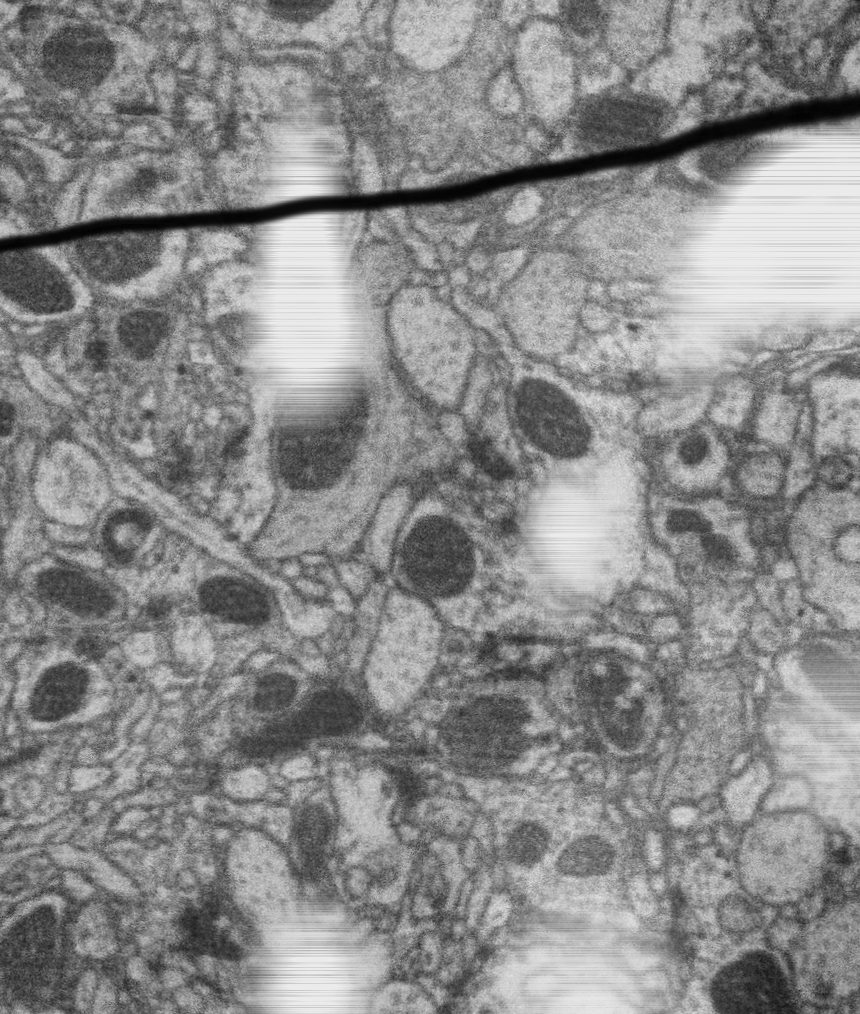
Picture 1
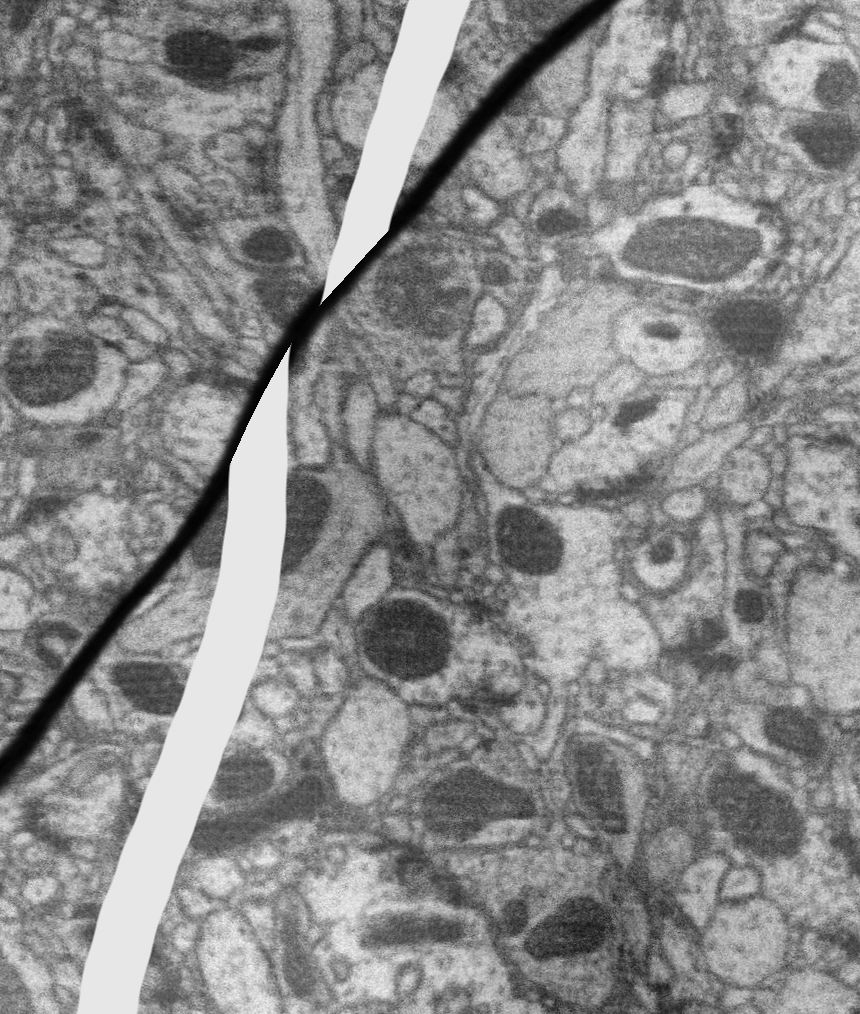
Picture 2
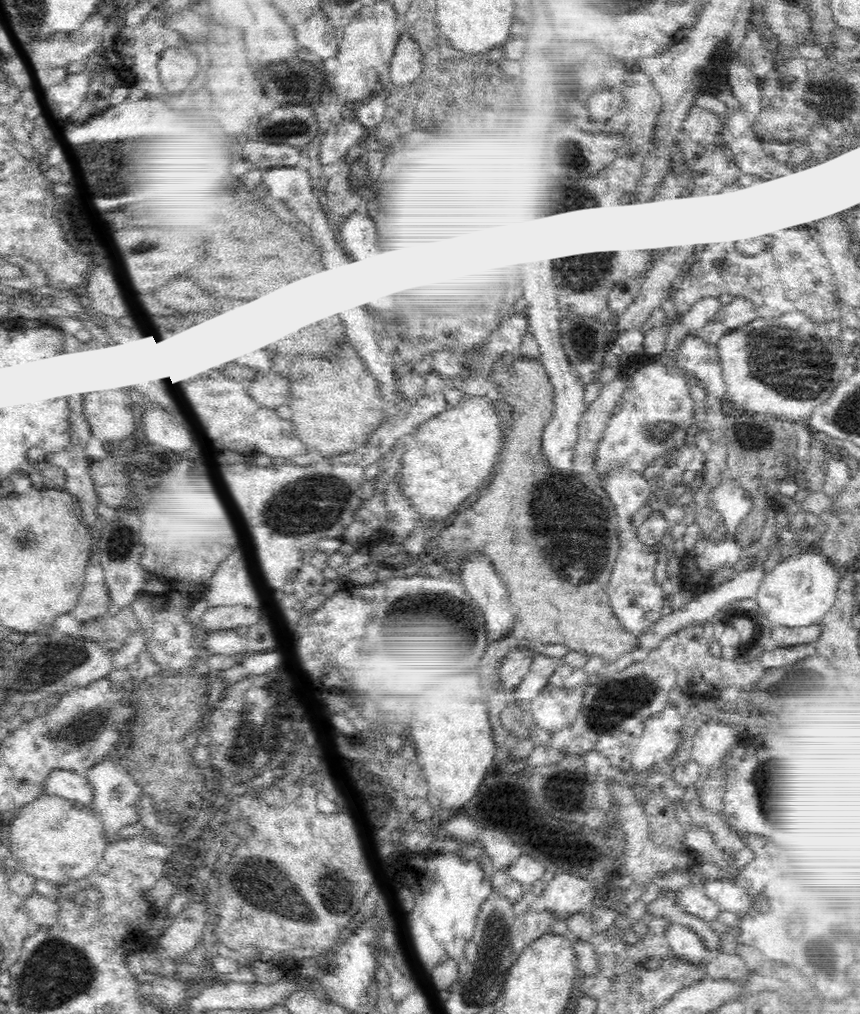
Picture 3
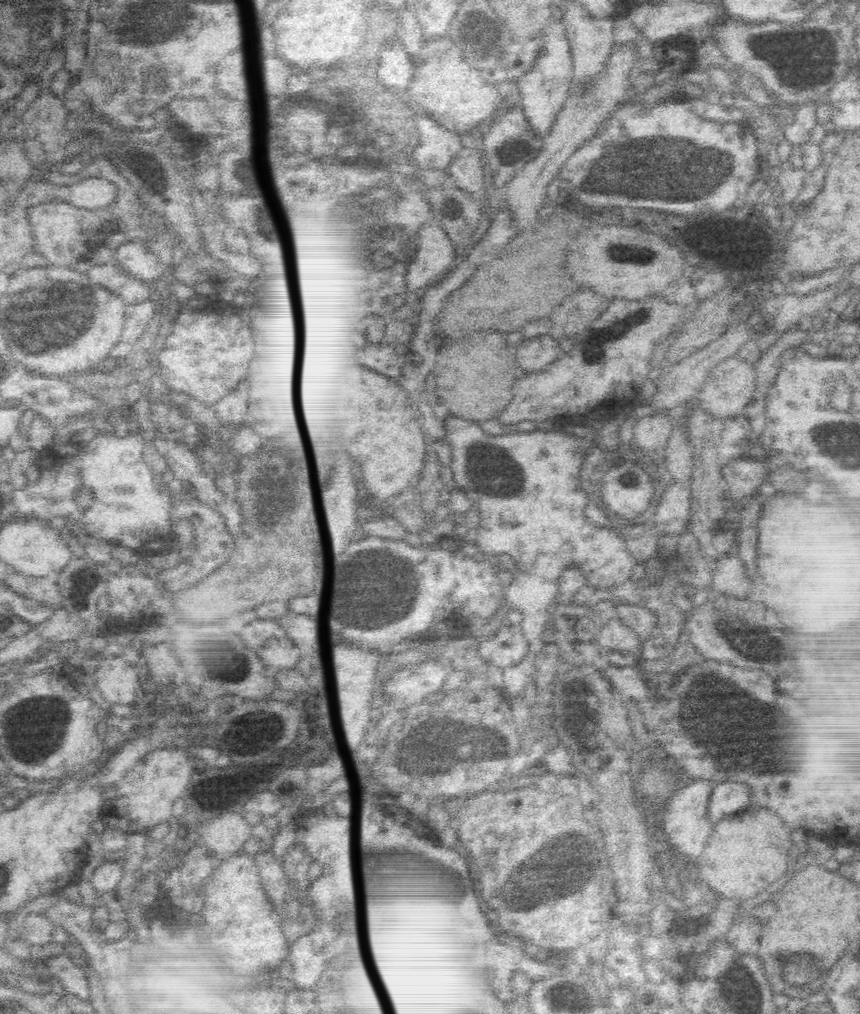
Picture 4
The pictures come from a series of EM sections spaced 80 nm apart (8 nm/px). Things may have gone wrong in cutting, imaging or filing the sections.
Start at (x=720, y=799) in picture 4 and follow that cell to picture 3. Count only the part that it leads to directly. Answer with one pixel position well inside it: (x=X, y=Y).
(x=73, y=786)

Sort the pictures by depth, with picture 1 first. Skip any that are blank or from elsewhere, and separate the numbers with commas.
1, 3, 2, 4

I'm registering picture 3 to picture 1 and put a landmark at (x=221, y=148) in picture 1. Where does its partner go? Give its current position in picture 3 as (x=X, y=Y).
(x=675, y=164)

